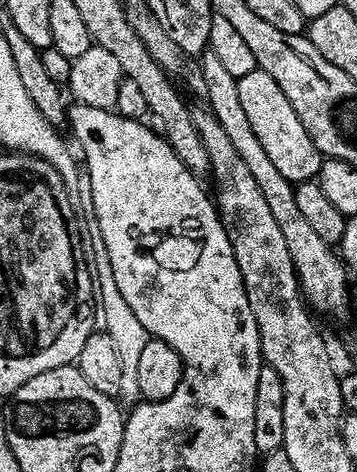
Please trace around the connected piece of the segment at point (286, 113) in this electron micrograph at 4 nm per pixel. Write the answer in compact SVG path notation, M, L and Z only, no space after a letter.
M255 69L250 75L242 75L236 79L238 83L238 100L242 102L242 108L246 110L246 119L250 119L250 127L254 127L254 135L258 135L266 155L278 167L279 173L286 175L286 179L293 183L311 181L320 172L322 154L318 147L314 147L314 139L302 127L302 119L290 107L290 99L282 95L282 87L266 75L266 71Z

